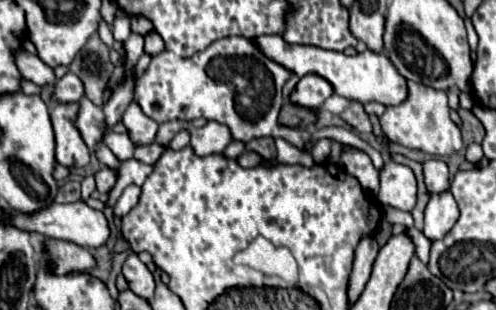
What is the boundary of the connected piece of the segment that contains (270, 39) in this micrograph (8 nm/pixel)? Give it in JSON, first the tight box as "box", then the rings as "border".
{"box":[252,34,408,106],"border":[[[264,34],[252,38],[256,48],[264,52],[270,60],[276,60],[276,64],[288,68],[296,76],[306,76],[306,74],[318,74],[324,80],[328,80],[338,96],[344,96],[348,100],[356,102],[380,102],[384,106],[396,106],[402,104],[408,98],[408,82],[400,72],[396,72],[396,66],[382,54],[374,54],[372,50],[364,50],[362,54],[356,56],[346,56],[342,52],[332,52],[316,46],[298,46],[298,44],[288,44],[284,42],[282,36],[278,34]]]}

